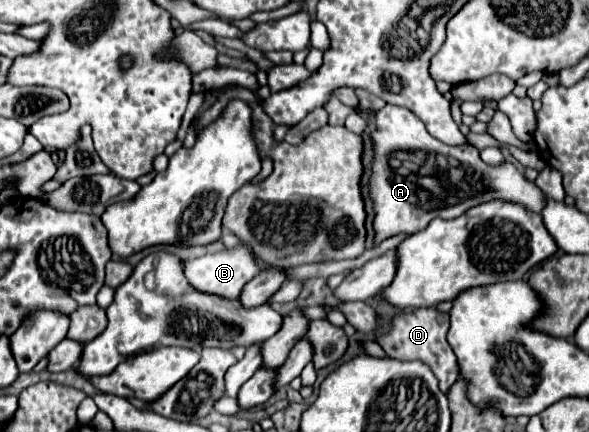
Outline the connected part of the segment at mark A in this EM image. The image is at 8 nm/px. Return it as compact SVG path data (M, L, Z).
M386 104L376 114L376 130L372 132L376 154L370 192L376 204L376 242L388 236L424 230L434 218L456 218L466 210L490 202L508 200L524 204L532 212L542 212L546 194L510 162L488 166L480 160L478 150L470 144L450 146L430 136L420 120L408 108Z

